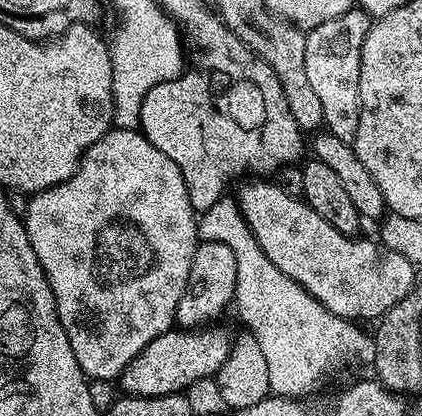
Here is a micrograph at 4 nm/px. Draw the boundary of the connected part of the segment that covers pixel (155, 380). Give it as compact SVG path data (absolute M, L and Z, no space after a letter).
M206 326L196 330L170 330L159 334L127 366L121 371L119 388L126 396L142 396L155 398L176 392L184 393L185 388L197 384L200 380L216 377L218 370L227 362L229 351L234 342L232 335L228 336L218 326Z

